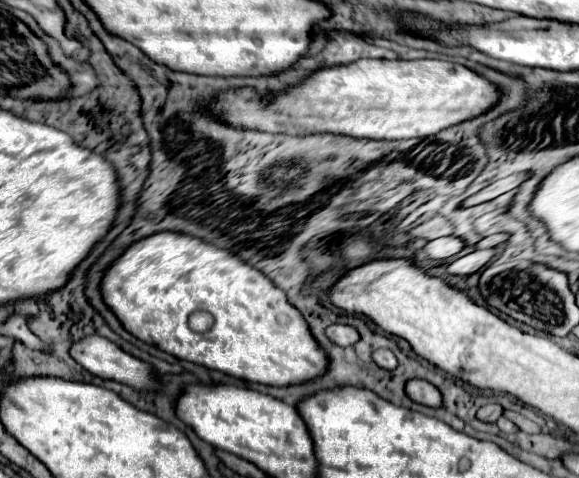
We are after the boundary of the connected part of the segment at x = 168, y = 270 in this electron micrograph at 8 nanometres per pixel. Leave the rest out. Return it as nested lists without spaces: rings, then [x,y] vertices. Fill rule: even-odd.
[[[174,231],[148,235],[146,239],[130,245],[106,269],[100,291],[104,303],[112,309],[128,333],[178,359],[216,369],[244,381],[276,387],[308,381],[316,375],[322,375],[326,369],[326,353],[318,347],[306,321],[300,317],[300,311],[288,303],[282,289],[278,289],[262,271],[246,265],[232,251],[216,247],[204,239]],[[198,309],[208,311],[214,317],[214,325],[208,333],[196,333],[188,327],[188,315]]]

